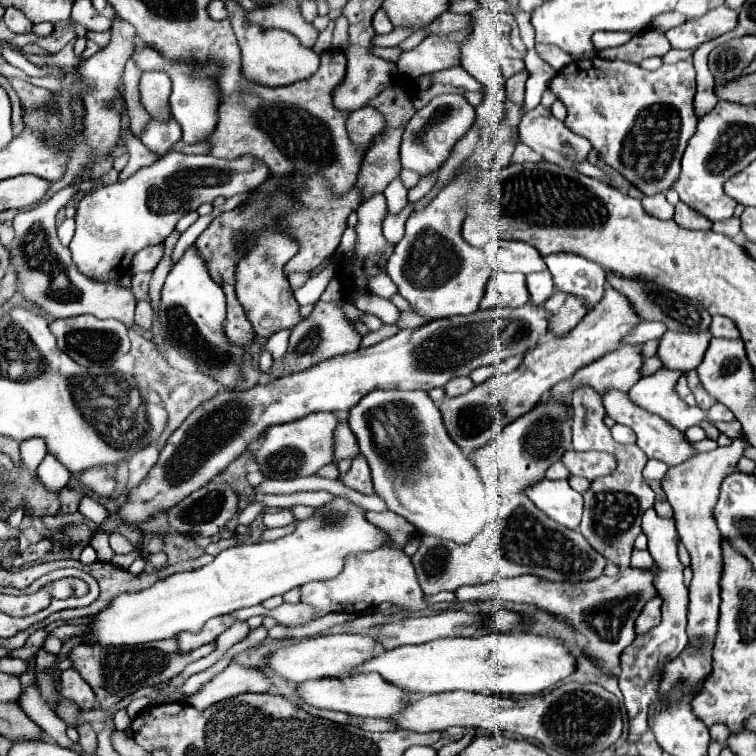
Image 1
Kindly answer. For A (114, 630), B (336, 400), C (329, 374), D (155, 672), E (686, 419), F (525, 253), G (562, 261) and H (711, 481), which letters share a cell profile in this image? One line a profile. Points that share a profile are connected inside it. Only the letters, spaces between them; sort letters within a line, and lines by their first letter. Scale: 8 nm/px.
A
B C
D
E
F
G
H

